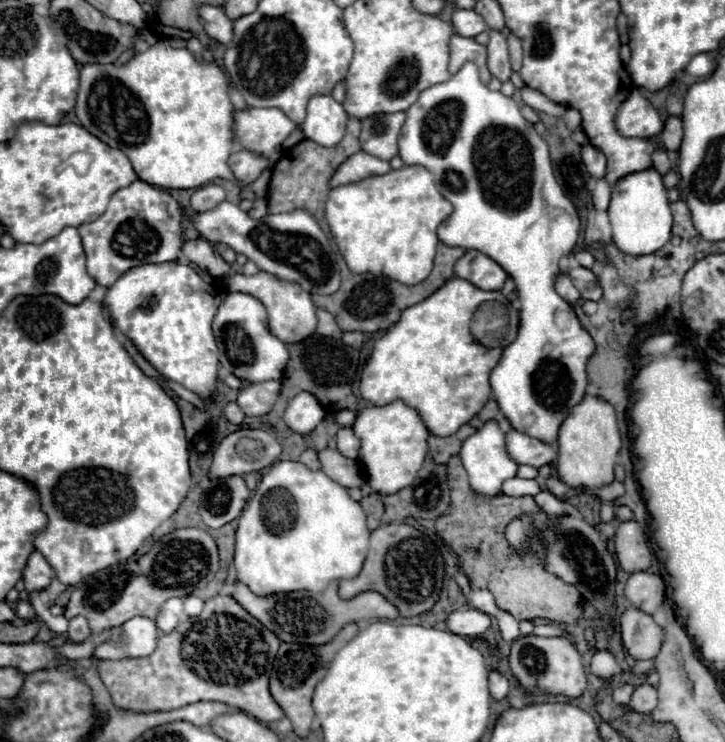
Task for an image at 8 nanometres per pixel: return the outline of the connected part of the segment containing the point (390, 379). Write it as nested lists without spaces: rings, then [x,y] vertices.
[[[459,277],[449,279],[431,297],[405,309],[405,313],[401,315],[397,325],[387,329],[387,333],[373,345],[373,353],[367,361],[367,365],[363,367],[363,375],[361,375],[363,399],[367,399],[373,405],[387,405],[395,399],[405,401],[409,407],[413,407],[421,413],[429,431],[439,437],[453,435],[461,425],[469,423],[469,419],[483,409],[483,405],[487,403],[487,399],[491,395],[489,373],[497,365],[497,361],[503,353],[503,345],[493,347],[493,349],[489,349],[489,347],[481,349],[481,345],[477,345],[477,341],[473,341],[473,337],[469,337],[469,317],[473,317],[477,305],[481,305],[485,301],[493,301],[493,299],[503,301],[509,307],[509,313],[511,313],[509,333],[515,333],[517,331],[517,311],[507,303],[507,299],[499,291],[477,289],[475,285],[471,285],[469,281],[459,279]]]

